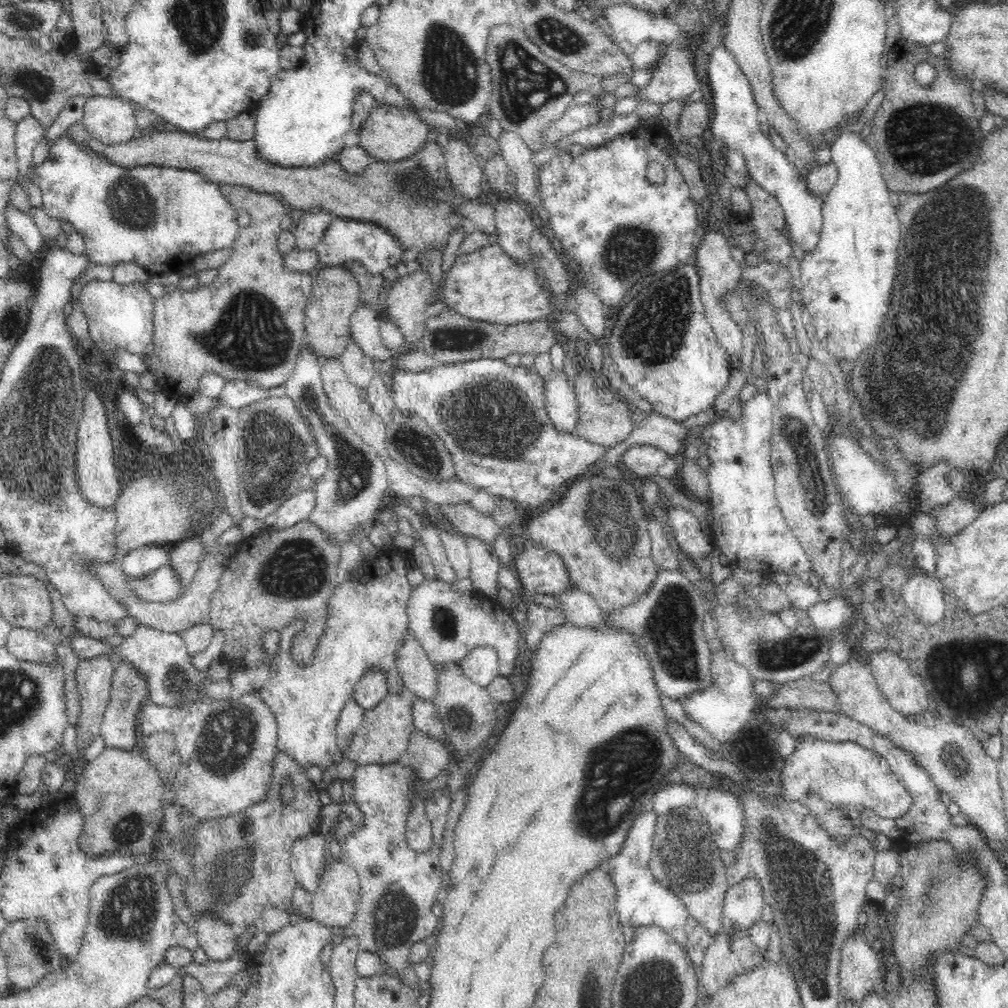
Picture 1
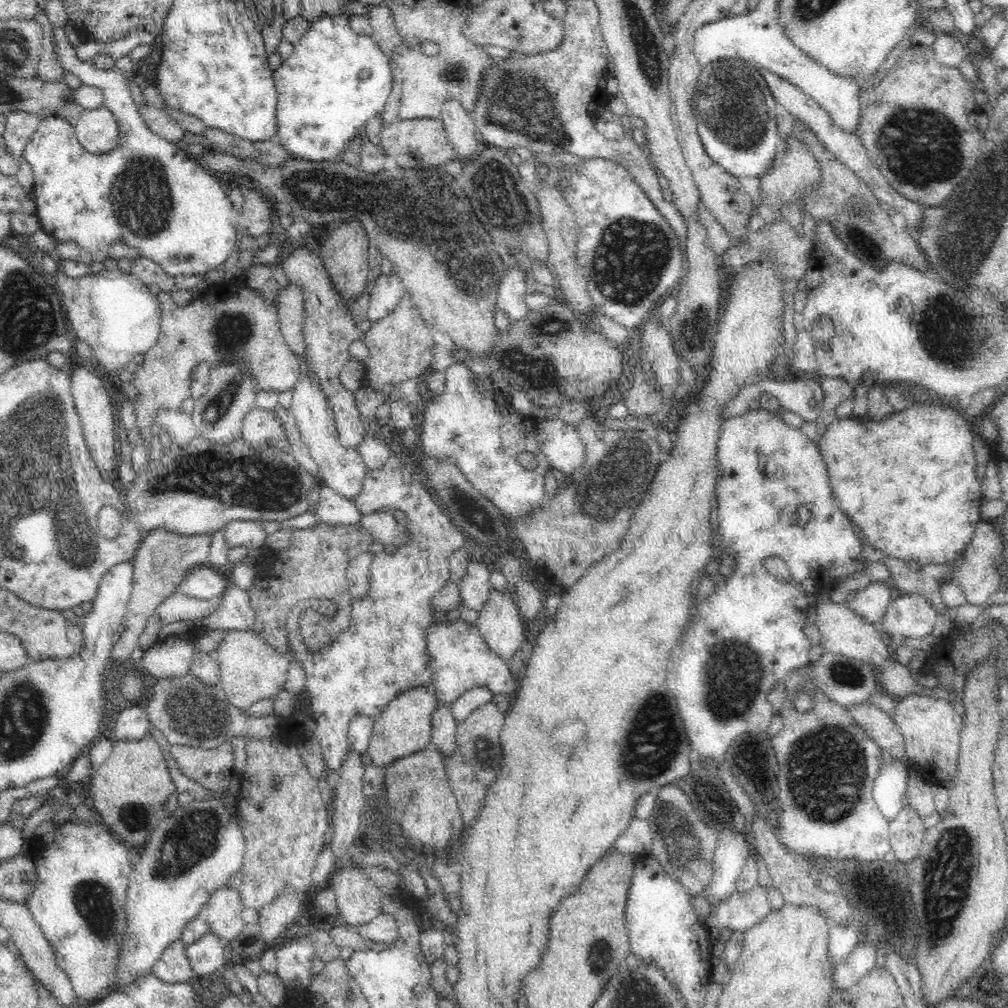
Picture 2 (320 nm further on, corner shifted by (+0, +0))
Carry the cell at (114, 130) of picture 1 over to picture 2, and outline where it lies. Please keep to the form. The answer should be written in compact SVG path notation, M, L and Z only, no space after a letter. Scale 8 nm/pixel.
M104 106L82 109L74 129L78 143L90 154L110 153L118 146L123 131L113 111Z

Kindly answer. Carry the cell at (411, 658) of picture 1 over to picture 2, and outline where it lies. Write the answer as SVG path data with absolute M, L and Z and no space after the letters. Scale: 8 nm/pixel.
M439 701L432 712L431 748L442 753L442 758L452 757L457 748L456 724L450 705Z

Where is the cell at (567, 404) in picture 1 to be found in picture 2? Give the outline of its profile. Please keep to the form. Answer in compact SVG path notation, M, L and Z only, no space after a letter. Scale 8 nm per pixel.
M559 417L556 419L544 419L538 422L536 438L540 452L546 456L551 468L564 472L566 476L572 475L585 461L585 442L579 437L576 426L568 425Z

